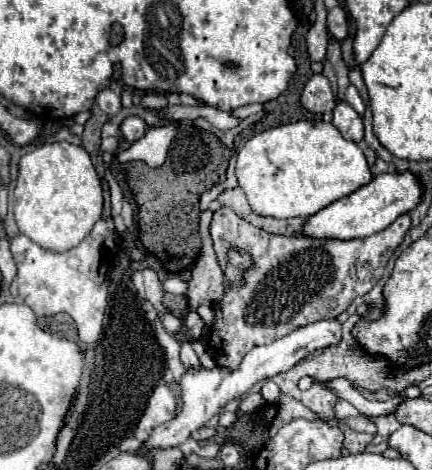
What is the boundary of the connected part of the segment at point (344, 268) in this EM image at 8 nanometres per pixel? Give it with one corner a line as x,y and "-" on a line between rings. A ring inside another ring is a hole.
226,206
220,208
218,212
214,212
210,234
214,240
214,248
216,248
220,266
222,268
226,266
226,254
228,254
228,248
232,248
232,246
240,248
242,252
250,252
250,256
254,258
254,268
244,272
244,286
230,288
224,294
222,302
214,308
216,324
214,324
212,336
210,336
210,348
212,348
212,356
214,356
216,364
234,370
242,362
244,354
250,352
254,346
270,344
306,324
312,324
318,320
332,320
338,314
342,314
352,304
354,298
364,296
382,278
388,260
392,258
394,250
402,244
408,228
410,228
410,216
402,214
388,228
384,228
382,232
368,236
368,238
318,240
318,238
306,238
306,236
270,234
266,230
252,226
250,222
240,218
232,208
226,208

